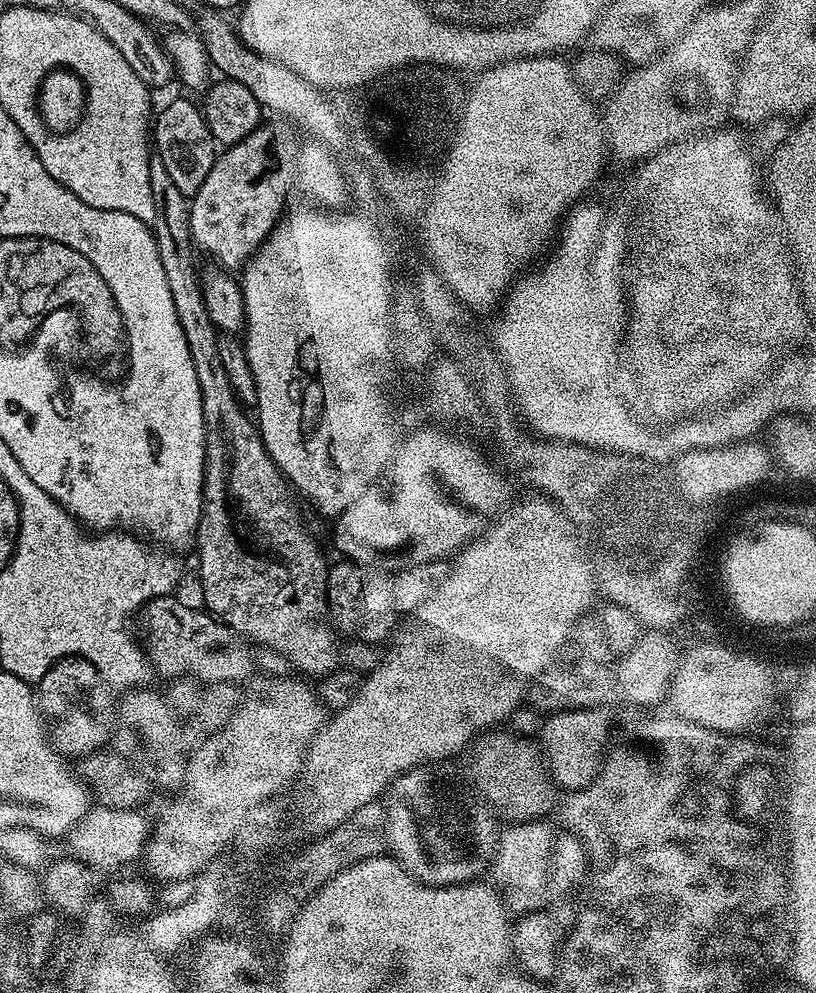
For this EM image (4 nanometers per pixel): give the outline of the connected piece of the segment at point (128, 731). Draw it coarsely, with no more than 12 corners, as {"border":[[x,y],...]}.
{"border":[[148,686],[125,691],[114,748],[149,785],[188,769],[181,721]]}

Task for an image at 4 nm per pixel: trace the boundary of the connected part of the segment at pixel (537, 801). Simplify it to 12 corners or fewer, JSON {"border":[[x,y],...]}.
{"border":[[481,732],[463,753],[501,821],[547,817],[558,796],[535,739]]}

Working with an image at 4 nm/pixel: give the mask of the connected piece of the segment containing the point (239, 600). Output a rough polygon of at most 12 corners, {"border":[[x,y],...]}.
{"border":[[188,198],[153,236],[202,390],[209,613],[305,677],[340,664],[329,563],[233,394]]}

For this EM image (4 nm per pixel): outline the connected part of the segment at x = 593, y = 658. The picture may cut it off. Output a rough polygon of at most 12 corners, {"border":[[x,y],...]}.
{"border":[[595,615],[528,685],[541,714],[603,705],[614,654]]}

